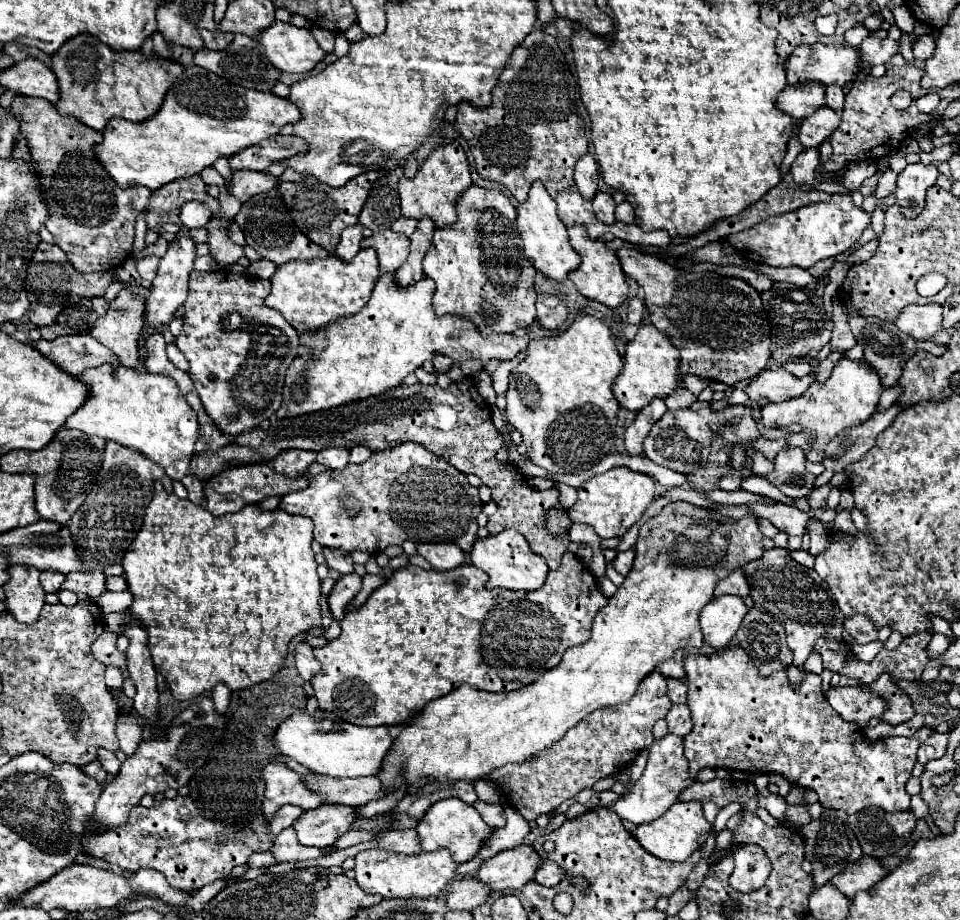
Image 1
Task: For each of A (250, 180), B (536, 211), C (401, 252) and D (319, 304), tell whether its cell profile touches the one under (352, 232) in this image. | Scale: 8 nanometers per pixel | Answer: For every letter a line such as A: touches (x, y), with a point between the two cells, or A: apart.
A: apart
B: apart
C: touches (363, 239)
D: touches (345, 259)

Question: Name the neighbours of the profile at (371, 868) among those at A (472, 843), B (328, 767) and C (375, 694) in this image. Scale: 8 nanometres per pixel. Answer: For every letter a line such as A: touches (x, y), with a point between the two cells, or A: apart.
A: touches (446, 849)
B: apart
C: apart

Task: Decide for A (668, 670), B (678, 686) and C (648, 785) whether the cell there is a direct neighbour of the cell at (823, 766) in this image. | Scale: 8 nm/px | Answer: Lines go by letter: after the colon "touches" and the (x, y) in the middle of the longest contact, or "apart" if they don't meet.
A: touches (683, 667)
B: touches (687, 691)
C: touches (687, 760)

